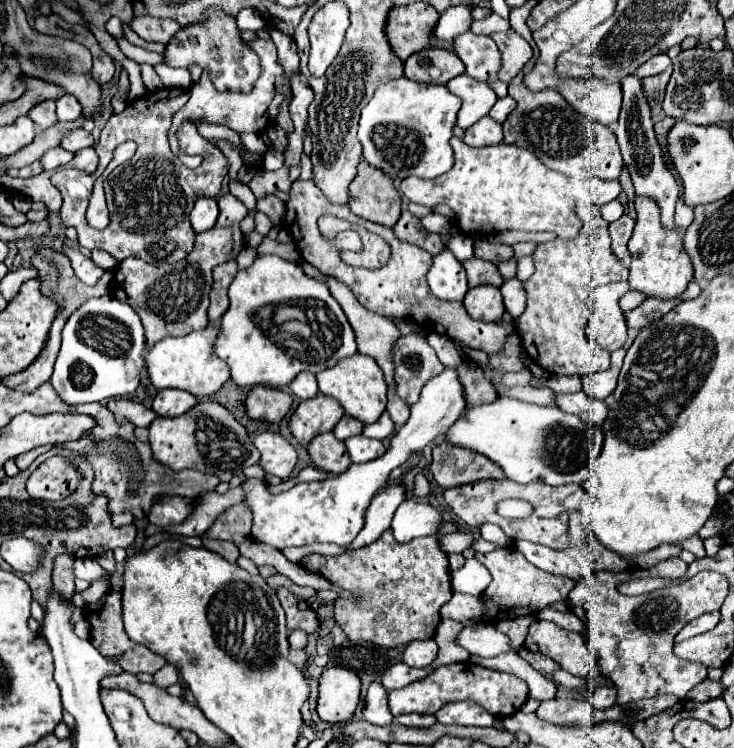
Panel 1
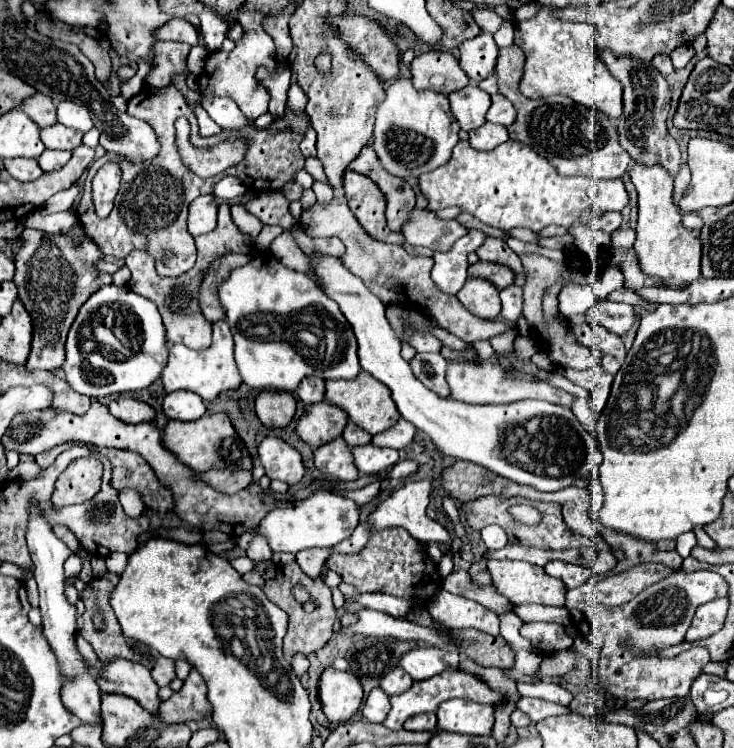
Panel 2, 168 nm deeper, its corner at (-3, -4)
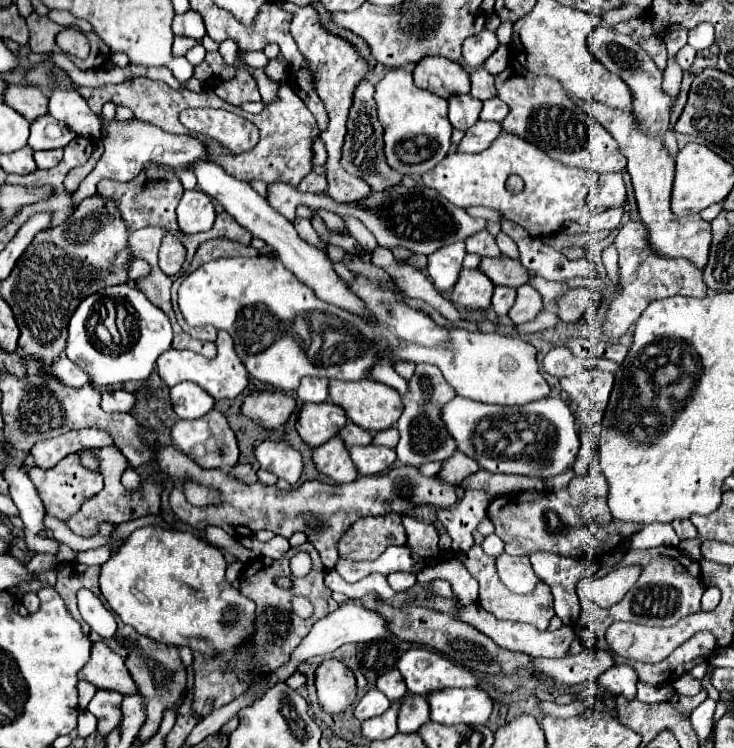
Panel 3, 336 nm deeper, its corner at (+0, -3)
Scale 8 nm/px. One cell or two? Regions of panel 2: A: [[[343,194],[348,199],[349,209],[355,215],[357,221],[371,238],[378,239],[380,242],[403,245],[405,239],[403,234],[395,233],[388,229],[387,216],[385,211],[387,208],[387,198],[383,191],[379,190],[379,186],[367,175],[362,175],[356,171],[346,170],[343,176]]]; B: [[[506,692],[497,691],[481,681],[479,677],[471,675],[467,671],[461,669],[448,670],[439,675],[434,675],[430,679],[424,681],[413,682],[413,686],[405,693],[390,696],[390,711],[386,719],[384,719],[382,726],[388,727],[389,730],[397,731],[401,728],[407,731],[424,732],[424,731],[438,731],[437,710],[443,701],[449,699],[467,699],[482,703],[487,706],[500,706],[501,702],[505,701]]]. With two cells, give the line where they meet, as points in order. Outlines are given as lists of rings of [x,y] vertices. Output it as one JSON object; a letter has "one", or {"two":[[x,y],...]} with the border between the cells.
{"A":"one","B":{"two":[[435,713],[421,712],[412,715],[403,724],[404,727]]}}

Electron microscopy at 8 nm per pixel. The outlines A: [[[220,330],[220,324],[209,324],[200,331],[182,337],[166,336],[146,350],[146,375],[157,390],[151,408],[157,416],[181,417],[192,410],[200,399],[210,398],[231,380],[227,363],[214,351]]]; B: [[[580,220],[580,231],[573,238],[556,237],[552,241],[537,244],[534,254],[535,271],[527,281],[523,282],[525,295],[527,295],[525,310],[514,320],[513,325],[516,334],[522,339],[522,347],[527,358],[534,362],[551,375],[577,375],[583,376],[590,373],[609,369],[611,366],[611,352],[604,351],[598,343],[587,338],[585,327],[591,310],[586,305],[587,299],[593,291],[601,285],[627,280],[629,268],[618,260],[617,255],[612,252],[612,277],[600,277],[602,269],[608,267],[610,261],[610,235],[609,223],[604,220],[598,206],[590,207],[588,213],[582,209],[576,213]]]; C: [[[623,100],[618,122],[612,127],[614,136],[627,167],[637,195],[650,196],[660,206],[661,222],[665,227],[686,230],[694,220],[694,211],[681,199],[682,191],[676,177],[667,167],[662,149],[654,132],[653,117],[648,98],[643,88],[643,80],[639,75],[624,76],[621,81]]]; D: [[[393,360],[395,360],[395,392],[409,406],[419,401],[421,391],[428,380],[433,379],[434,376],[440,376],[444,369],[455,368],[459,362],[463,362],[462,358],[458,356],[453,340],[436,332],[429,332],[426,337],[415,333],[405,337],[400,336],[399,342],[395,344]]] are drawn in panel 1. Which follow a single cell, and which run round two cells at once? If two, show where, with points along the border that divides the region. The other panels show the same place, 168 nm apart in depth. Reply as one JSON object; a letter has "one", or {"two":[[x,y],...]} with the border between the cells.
{"A":{"two":[[157,390],[169,387],[181,388],[199,399]]},"B":"one","C":{"two":[[680,199],[674,205],[673,222],[676,227]]},"D":{"two":[[426,337],[427,342],[433,348],[437,357],[447,367]]}}

